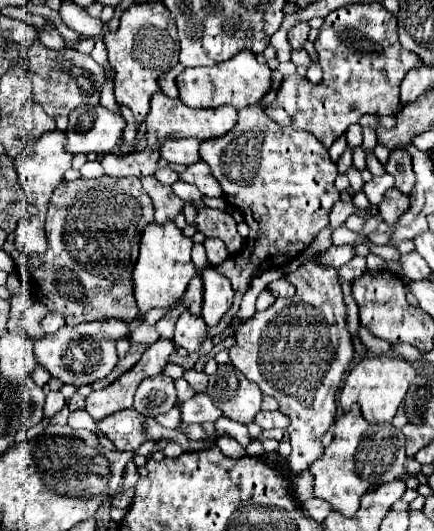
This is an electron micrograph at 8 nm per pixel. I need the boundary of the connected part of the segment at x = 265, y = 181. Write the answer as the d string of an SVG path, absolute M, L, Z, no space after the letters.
M260 103L240 109L238 125L234 125L234 129L226 133L226 137L218 137L218 141L202 141L200 157L212 167L214 177L222 185L224 199L242 211L244 221L250 227L250 235L246 237L242 253L228 257L224 263L218 265L218 269L226 277L230 277L232 287L236 291L244 293L250 287L252 277L256 277L258 273L272 267L288 265L328 225L328 213L332 205L338 201L338 189L334 187L334 179L338 175L336 163L332 163L328 149L308 131L282 131L278 123L270 121L270 115Z

